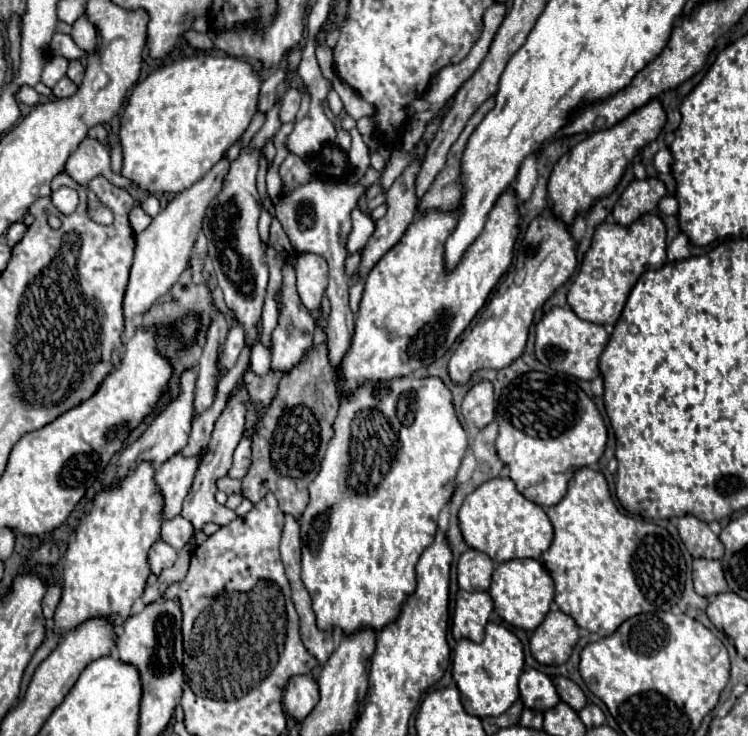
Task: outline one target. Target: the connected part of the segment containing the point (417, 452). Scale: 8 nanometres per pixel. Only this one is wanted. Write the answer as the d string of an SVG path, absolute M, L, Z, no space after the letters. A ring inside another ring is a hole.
M396 377L390 381L368 381L356 387L352 393L342 393L338 387L338 399L340 399L340 409L334 419L334 435L328 443L326 455L320 463L320 471L316 479L310 483L310 503L306 511L300 517L300 527L302 527L302 581L312 597L312 609L316 615L316 625L322 631L332 631L340 629L344 635L348 631L356 631L356 627L372 627L372 631L382 631L386 625L394 623L400 617L402 605L408 601L408 597L416 591L416 563L424 549L434 543L434 535L438 529L438 513L442 505L452 497L454 491L454 477L460 467L460 461L468 449L468 439L466 431L462 429L454 407L452 407L452 395L448 387L436 379L412 379L412 377Z

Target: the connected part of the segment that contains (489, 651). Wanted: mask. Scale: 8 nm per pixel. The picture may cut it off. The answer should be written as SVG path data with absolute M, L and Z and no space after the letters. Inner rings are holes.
M488 623L482 643L458 641L452 661L452 677L460 689L464 711L474 717L502 715L518 699L518 677L524 667L524 649L518 637L504 625Z

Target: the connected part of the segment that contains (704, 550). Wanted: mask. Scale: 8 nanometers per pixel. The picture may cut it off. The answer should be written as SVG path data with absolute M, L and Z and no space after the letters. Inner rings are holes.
M684 515L678 521L678 533L693 558L722 559L724 545L710 531L708 523L694 515Z

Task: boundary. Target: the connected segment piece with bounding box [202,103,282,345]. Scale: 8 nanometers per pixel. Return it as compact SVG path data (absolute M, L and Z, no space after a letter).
M276 103L266 113L266 123L254 135L252 147L242 149L240 157L236 161L232 161L232 165L222 181L222 191L214 197L214 201L206 209L206 215L202 221L202 229L208 237L208 257L212 261L214 273L218 275L216 281L224 293L226 305L234 311L236 319L244 325L248 345L254 345L258 341L256 323L262 315L262 305L264 305L264 295L266 295L266 285L268 285L266 253L264 253L264 245L258 235L258 217L262 211L260 197L256 193L258 155L252 149L262 149L264 143L278 133L278 129L282 125L278 119L278 109L280 109L280 105Z

